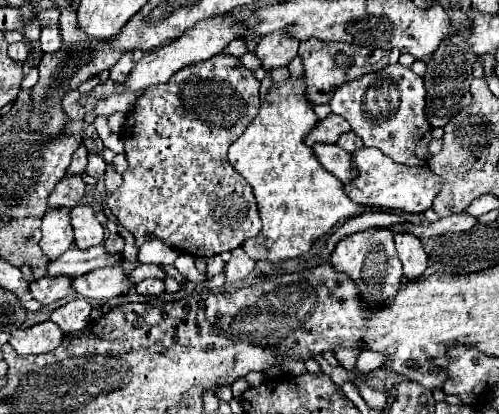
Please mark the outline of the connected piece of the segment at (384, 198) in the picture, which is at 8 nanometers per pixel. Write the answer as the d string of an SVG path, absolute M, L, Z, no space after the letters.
M362 147L352 153L352 165L358 171L356 177L344 185L346 195L360 205L374 205L388 211L422 213L432 207L432 201L440 189L440 179L428 167L406 167L394 163L378 149Z

